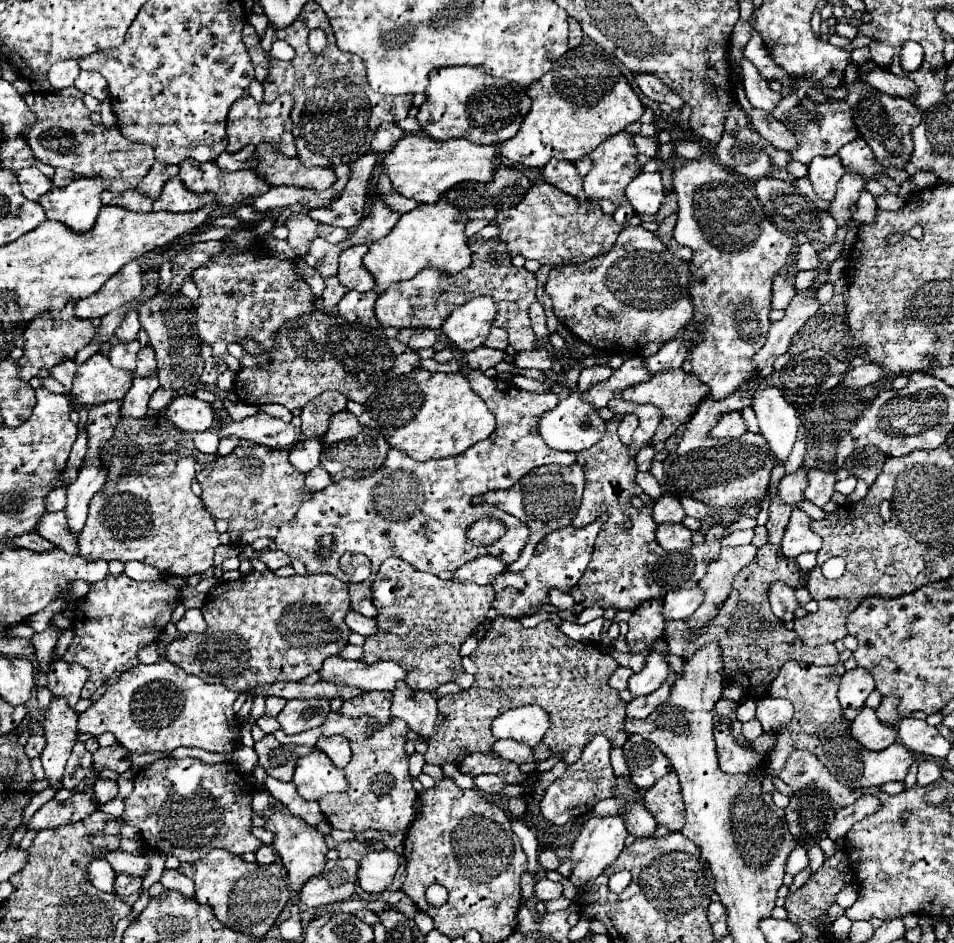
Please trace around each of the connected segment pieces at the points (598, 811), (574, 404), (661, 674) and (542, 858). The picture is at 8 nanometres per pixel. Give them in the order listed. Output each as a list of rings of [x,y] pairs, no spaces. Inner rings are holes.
[[[637,795],[637,799],[635,801],[627,801],[627,797],[617,797],[617,799],[611,799],[611,801],[599,801],[597,805],[595,805],[595,809],[593,809],[593,813],[591,813],[593,817],[607,817],[607,815],[621,815],[623,819],[625,819],[625,825],[627,825],[627,831],[629,833],[633,833],[635,837],[651,837],[651,833],[655,831],[655,819],[651,817],[651,813],[645,809],[645,805],[643,805],[643,799],[639,799],[639,795]]]
[[[593,365],[593,367],[587,367],[581,371],[579,375],[579,383],[577,387],[571,391],[571,395],[567,399],[561,399],[559,405],[549,411],[547,415],[543,415],[541,419],[541,437],[545,439],[545,443],[549,447],[553,447],[555,451],[569,451],[569,453],[579,453],[579,451],[585,451],[589,447],[593,447],[597,441],[603,439],[605,435],[605,421],[597,415],[597,409],[583,403],[581,401],[581,395],[585,391],[589,391],[595,383],[611,377],[613,369],[609,365]]]
[[[651,651],[647,657],[647,663],[641,673],[635,673],[629,679],[629,693],[631,697],[641,697],[653,693],[669,675],[669,665],[665,661],[665,655],[659,651]]]
[[[547,849],[547,851],[541,851],[541,855],[539,855],[539,863],[541,863],[541,867],[543,869],[547,869],[547,871],[555,871],[557,867],[559,867],[559,857],[555,855],[555,851],[553,849]]]

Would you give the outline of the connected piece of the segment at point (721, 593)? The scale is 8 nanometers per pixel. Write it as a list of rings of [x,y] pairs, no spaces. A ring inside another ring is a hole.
[[[743,545],[735,549],[721,549],[719,561],[707,567],[705,579],[699,587],[705,591],[705,599],[699,609],[687,619],[691,631],[699,633],[713,617],[719,615],[719,607],[727,601],[735,575],[755,559],[757,549],[753,545]]]

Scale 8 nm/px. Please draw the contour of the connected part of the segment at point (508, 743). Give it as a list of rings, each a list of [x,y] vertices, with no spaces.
[[[497,739],[491,747],[491,755],[519,763],[519,765],[535,761],[535,757],[531,755],[531,747],[527,747],[523,743],[515,743],[511,739]]]

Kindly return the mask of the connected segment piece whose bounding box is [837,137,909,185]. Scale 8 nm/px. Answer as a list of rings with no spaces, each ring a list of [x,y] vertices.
[[[859,137],[847,145],[843,145],[837,155],[841,157],[841,163],[847,171],[851,173],[859,173],[865,181],[871,181],[871,179],[877,179],[877,175],[885,175],[889,179],[893,179],[897,185],[901,185],[909,173],[905,169],[899,169],[899,167],[883,167],[875,155],[873,155],[873,149]]]

